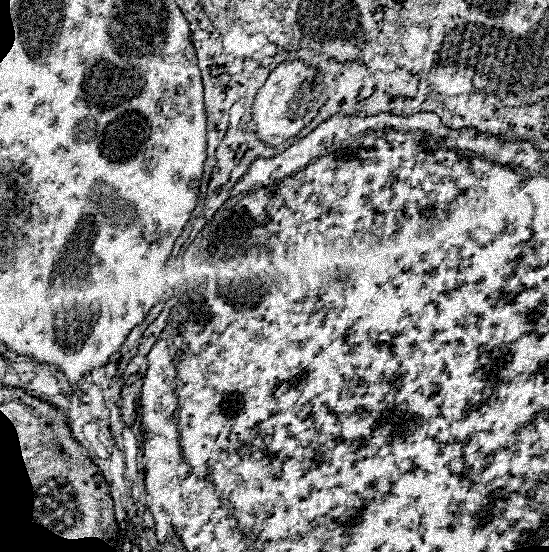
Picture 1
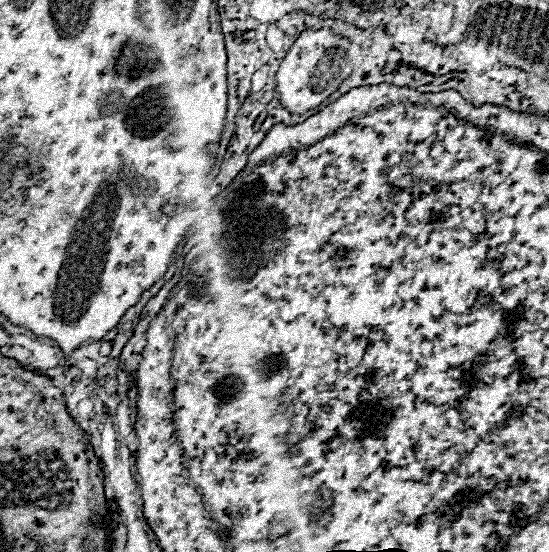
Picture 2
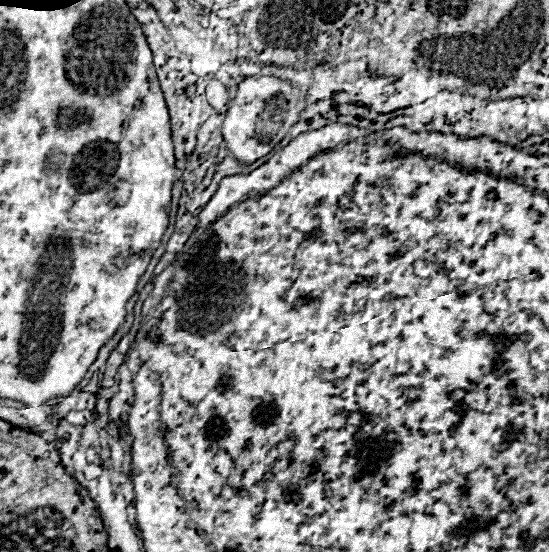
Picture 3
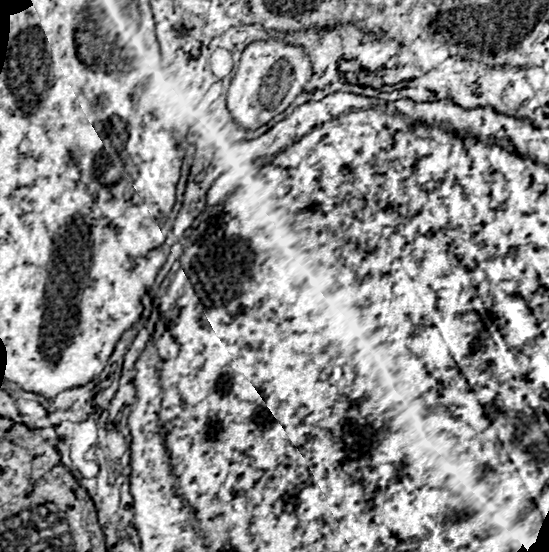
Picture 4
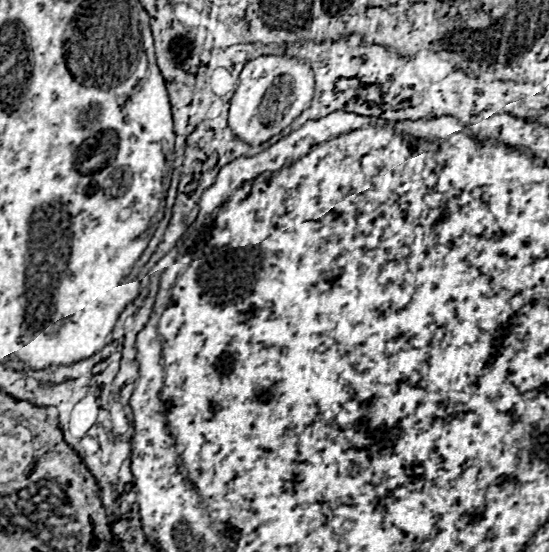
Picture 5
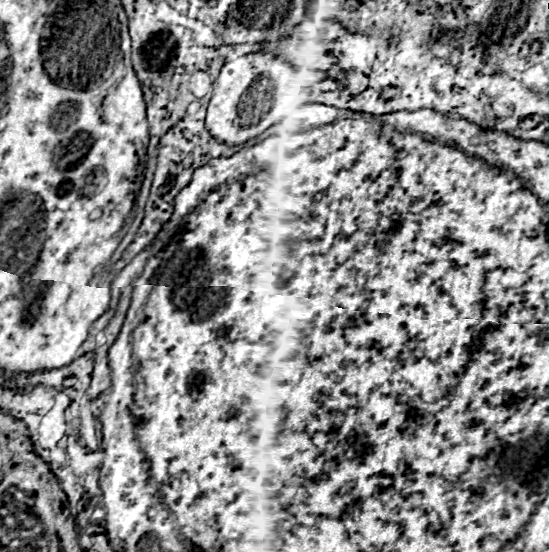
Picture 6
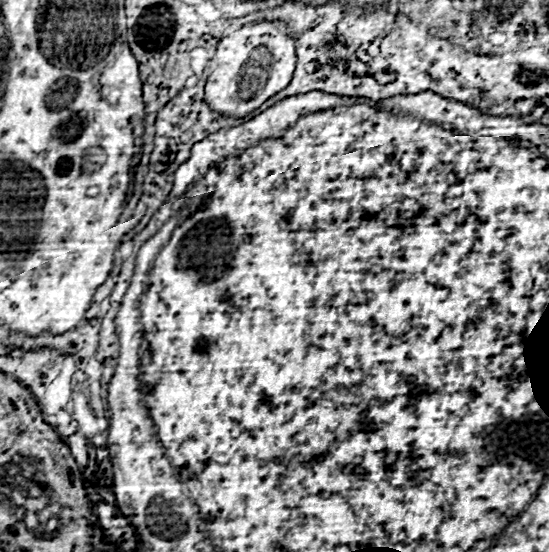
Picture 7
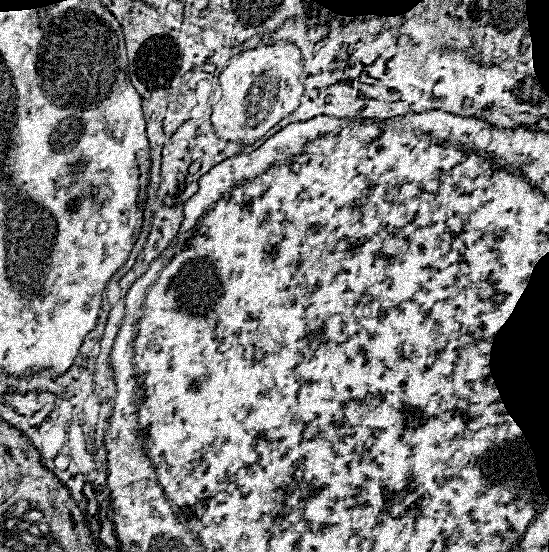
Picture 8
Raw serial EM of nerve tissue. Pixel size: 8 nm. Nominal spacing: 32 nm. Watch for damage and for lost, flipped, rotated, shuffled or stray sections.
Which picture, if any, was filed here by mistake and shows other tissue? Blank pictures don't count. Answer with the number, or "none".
none

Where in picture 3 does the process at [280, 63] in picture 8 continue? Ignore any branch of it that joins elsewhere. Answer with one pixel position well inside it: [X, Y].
[260, 117]

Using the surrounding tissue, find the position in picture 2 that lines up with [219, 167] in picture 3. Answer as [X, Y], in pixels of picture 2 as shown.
[271, 111]

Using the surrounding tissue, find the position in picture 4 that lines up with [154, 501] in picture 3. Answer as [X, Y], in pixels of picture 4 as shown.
[150, 503]

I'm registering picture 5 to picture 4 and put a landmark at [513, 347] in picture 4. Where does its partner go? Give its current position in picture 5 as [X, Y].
[532, 356]

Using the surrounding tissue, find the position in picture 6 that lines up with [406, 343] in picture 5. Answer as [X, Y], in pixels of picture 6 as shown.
[379, 353]

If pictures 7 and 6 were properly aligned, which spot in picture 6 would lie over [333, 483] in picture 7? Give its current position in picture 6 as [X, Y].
[327, 506]

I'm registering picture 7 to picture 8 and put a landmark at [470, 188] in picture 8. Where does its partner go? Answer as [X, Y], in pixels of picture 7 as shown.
[487, 164]

